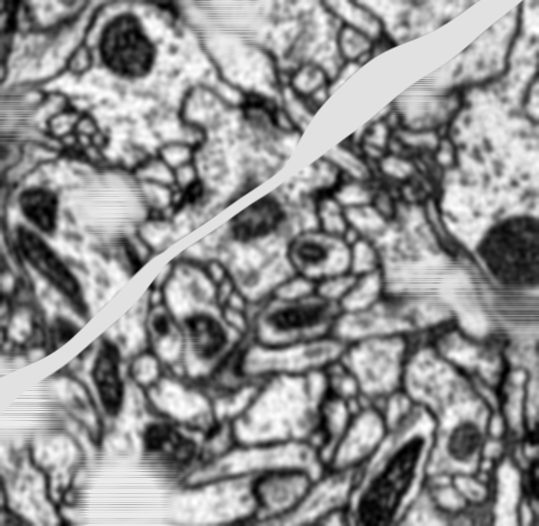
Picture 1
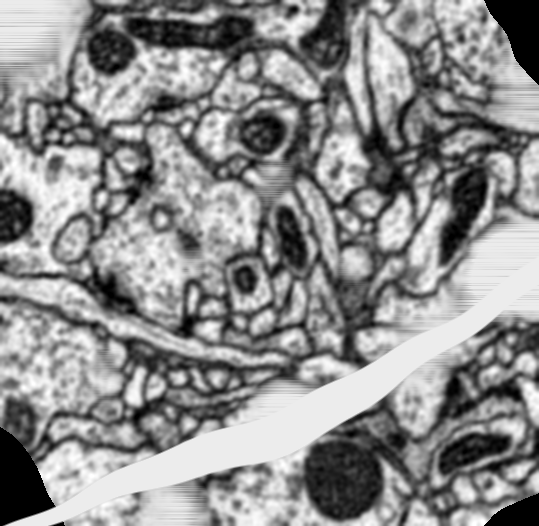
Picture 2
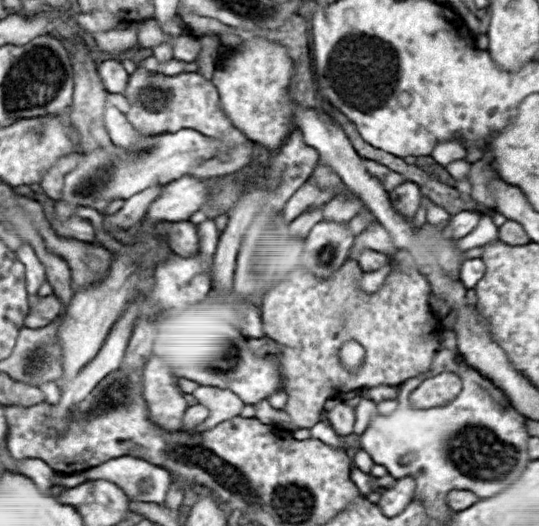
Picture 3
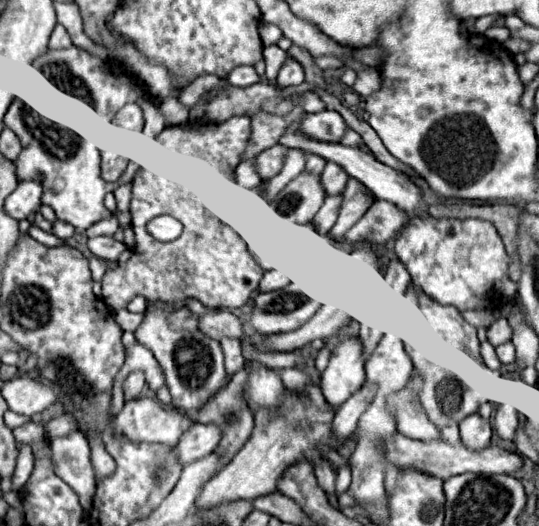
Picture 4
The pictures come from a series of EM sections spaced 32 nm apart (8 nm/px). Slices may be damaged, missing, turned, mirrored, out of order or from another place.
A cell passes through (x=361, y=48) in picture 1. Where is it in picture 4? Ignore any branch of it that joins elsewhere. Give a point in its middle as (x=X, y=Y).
(x=270, y=34)

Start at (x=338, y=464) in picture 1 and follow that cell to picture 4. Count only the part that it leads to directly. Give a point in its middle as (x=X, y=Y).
(x=345, y=372)

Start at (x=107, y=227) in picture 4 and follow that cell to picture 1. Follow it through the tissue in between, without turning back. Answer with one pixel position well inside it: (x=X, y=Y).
(x=159, y=172)

